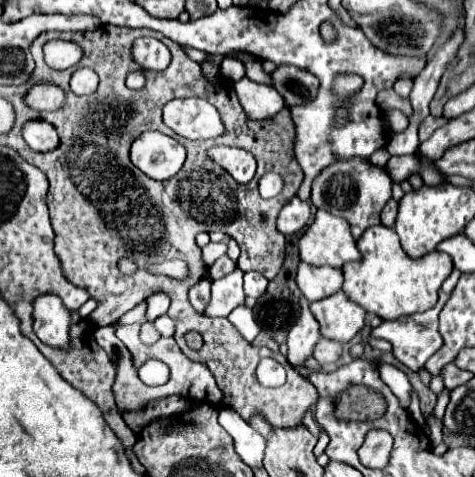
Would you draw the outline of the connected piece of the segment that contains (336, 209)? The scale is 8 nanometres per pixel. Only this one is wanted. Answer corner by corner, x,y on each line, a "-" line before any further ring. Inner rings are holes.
347,158
337,160
319,172
311,186
311,204
315,208
327,210
333,216
341,216
349,222
353,238
359,238
367,228
379,224
379,212
391,198
393,180
385,168
371,164
367,158

